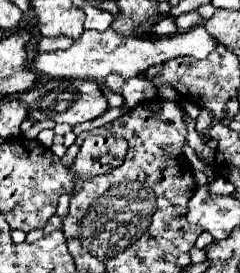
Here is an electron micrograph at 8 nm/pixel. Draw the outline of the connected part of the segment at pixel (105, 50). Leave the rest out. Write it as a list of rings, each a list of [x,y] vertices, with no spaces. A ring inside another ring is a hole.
[[[202,24],[190,28],[188,32],[164,36],[164,38],[122,38],[116,30],[108,28],[104,32],[84,30],[78,40],[68,50],[56,50],[40,54],[32,64],[36,72],[44,78],[98,78],[104,80],[108,74],[120,74],[122,78],[132,78],[154,64],[162,64],[170,58],[190,56],[196,60],[206,58],[216,48],[216,38],[210,36]]]

